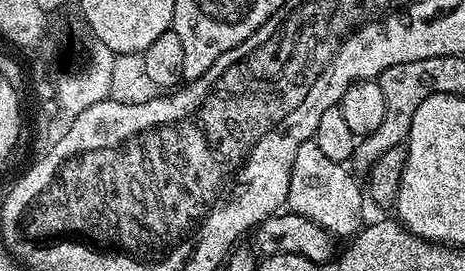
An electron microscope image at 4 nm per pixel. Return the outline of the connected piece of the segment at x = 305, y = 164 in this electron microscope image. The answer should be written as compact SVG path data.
M314 140L301 144L301 148L297 148L297 160L293 160L286 209L292 214L308 218L336 239L347 240L358 234L365 222L365 194L361 189L360 179L358 182L354 178L356 175L347 169L344 163L329 160L329 156L325 156L325 152L317 148Z

